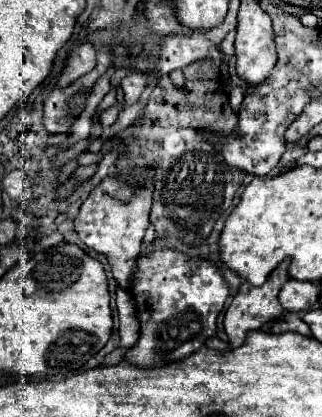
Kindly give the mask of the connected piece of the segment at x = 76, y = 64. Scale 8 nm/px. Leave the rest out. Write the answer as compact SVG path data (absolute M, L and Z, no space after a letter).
M91 44L77 46L67 58L63 74L57 78L57 88L65 88L71 82L75 82L77 78L81 78L83 74L91 72L95 68L95 56L97 54L95 54L95 48Z

